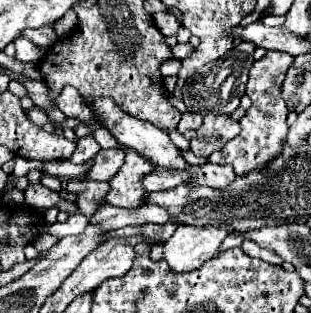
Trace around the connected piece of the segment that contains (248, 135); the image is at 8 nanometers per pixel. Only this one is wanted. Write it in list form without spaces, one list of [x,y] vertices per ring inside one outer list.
[[[267,51],[267,55],[259,61],[253,63],[249,71],[249,83],[247,83],[247,95],[251,97],[253,105],[247,109],[245,117],[239,121],[241,133],[229,141],[221,151],[215,151],[209,161],[215,165],[231,165],[239,177],[245,177],[251,171],[261,171],[265,169],[273,159],[281,157],[283,153],[283,143],[289,131],[287,125],[287,105],[281,97],[281,85],[285,79],[287,69],[291,67],[293,57],[289,53],[277,53],[277,51]]]

